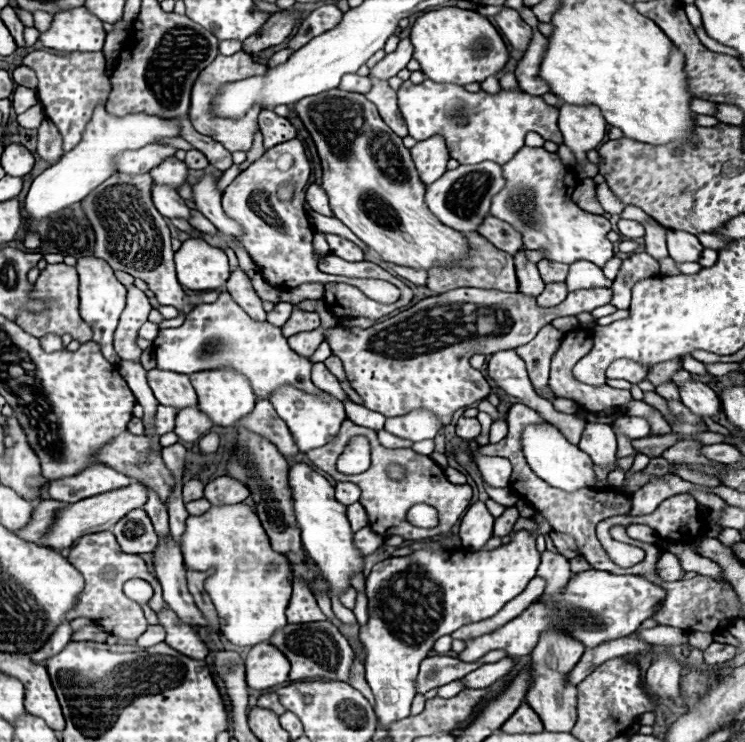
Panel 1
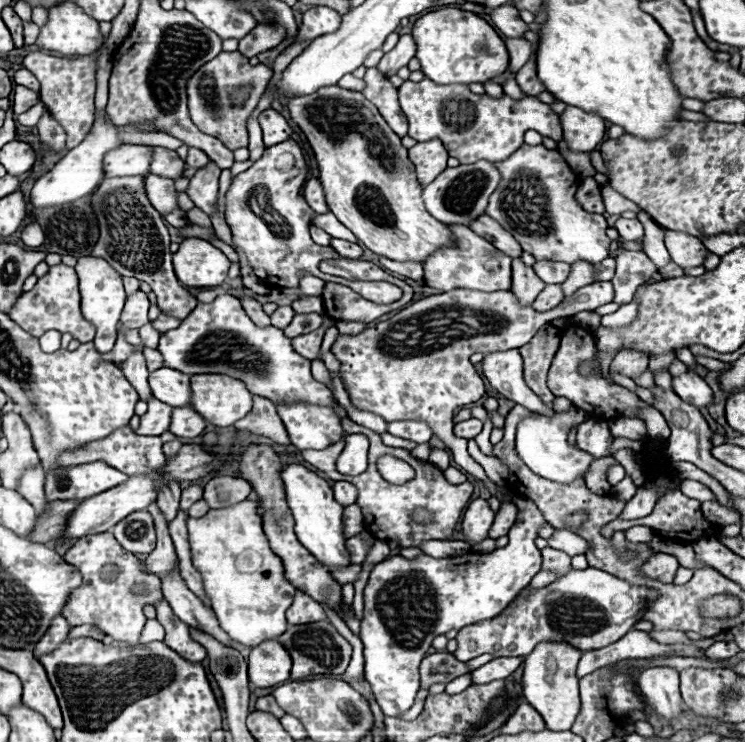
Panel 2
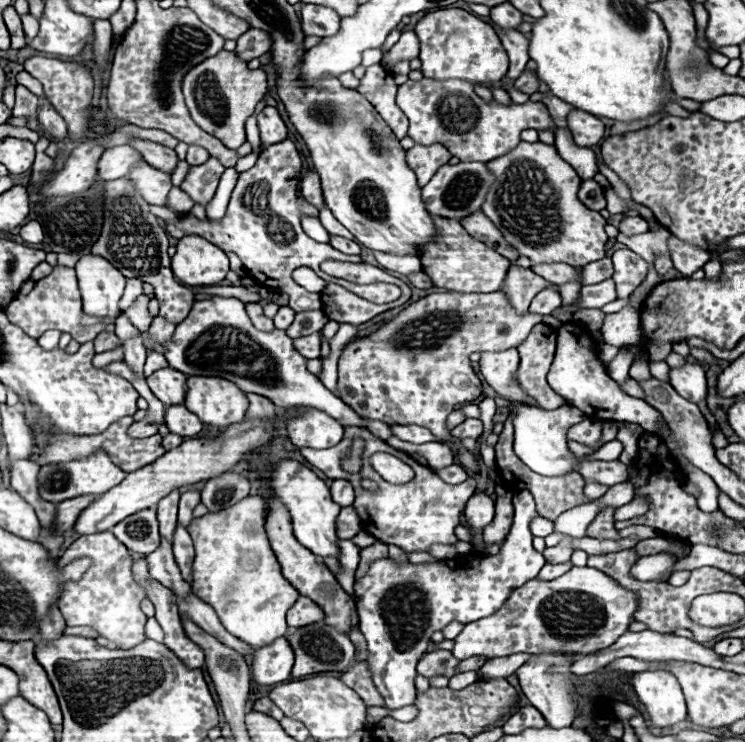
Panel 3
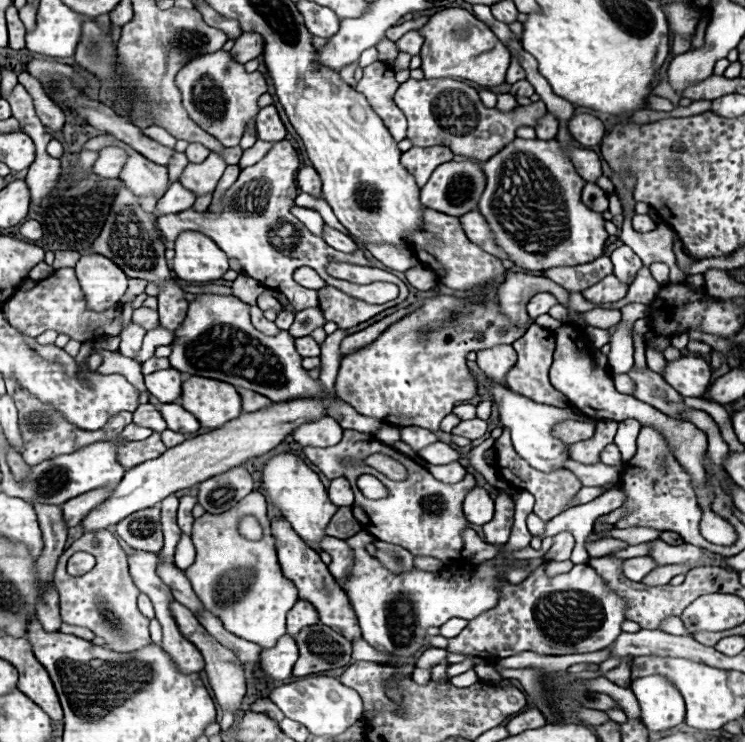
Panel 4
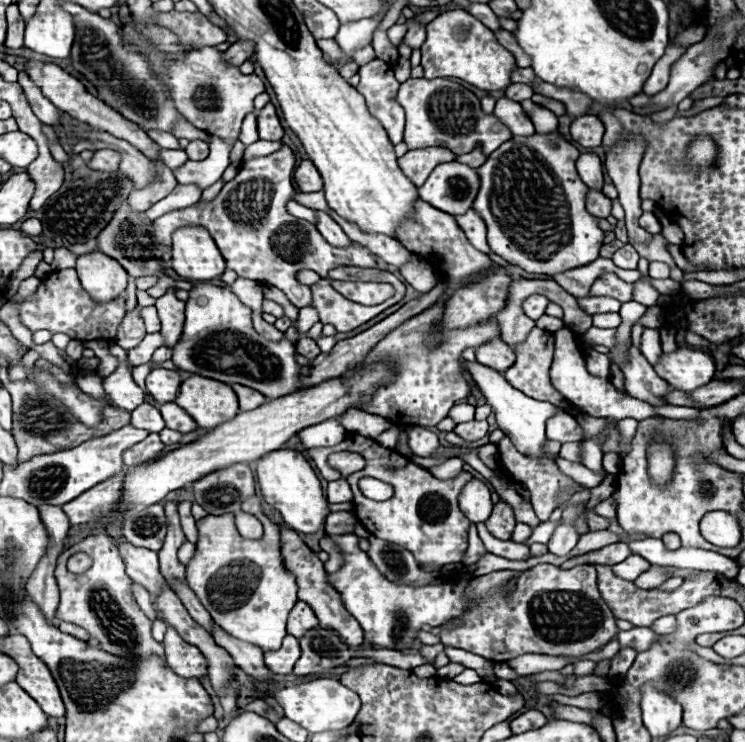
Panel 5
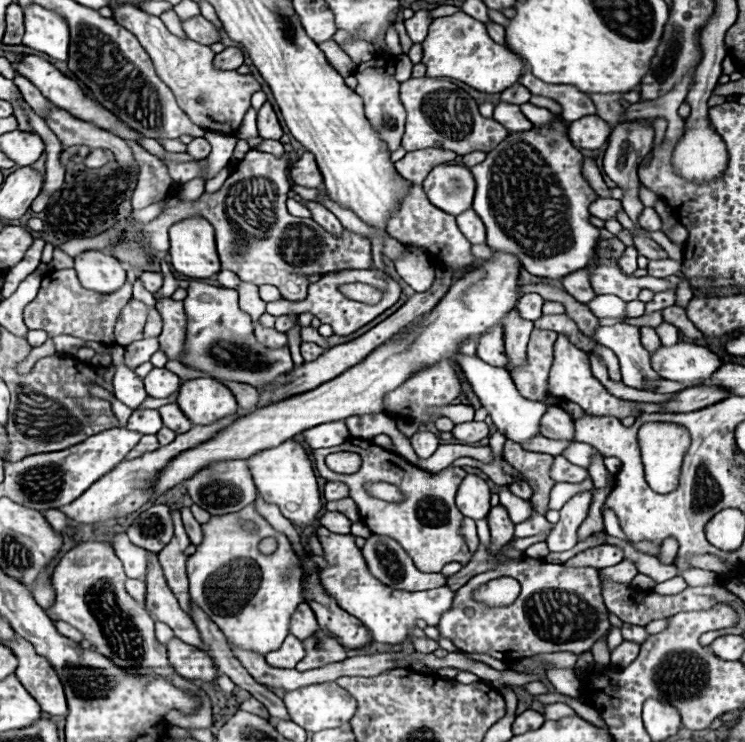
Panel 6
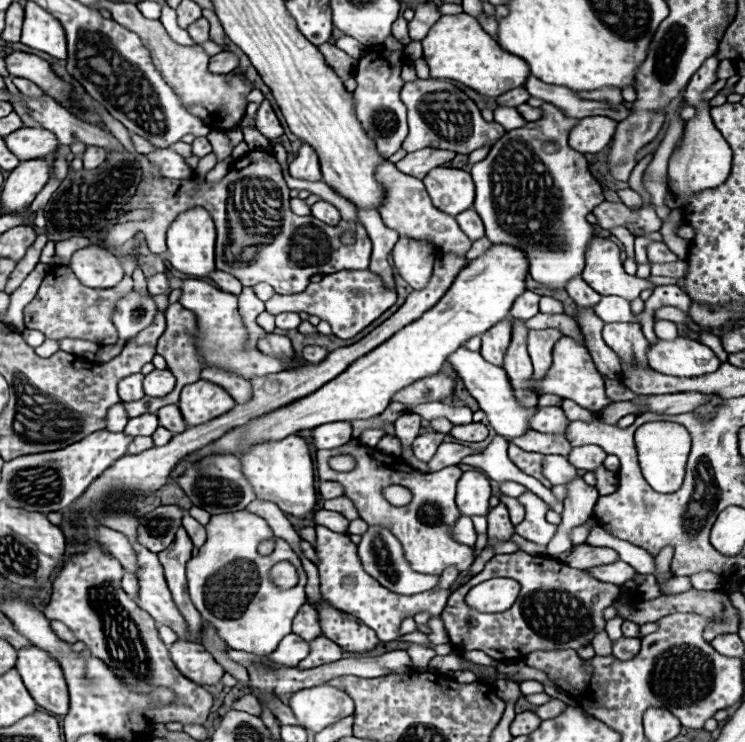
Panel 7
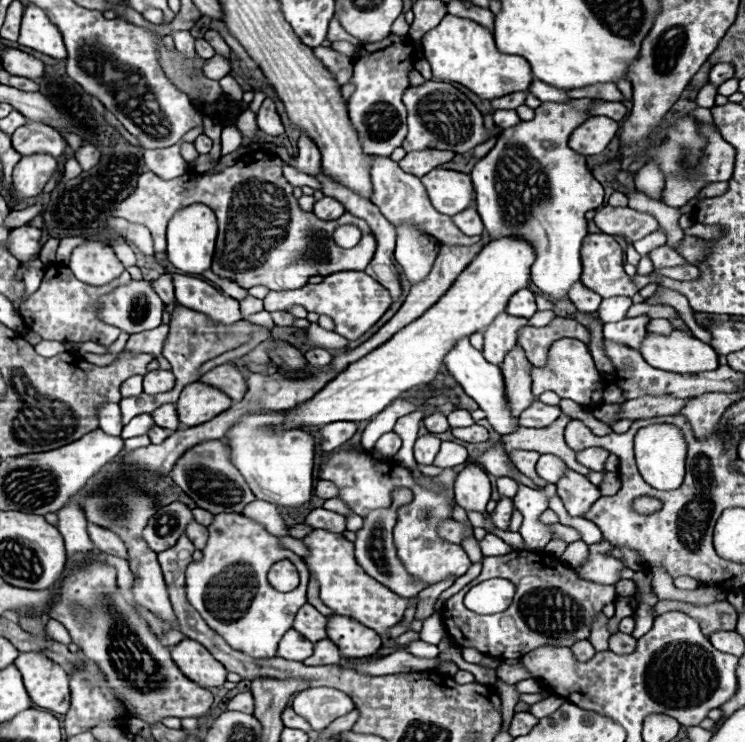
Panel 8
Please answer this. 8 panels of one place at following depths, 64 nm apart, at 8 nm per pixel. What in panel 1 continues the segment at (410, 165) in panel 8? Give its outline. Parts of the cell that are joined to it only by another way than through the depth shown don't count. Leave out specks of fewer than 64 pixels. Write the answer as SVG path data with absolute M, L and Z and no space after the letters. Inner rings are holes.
M440 136L418 142L414 148L410 148L410 154L424 184L432 184L434 180L438 180L446 172L446 162L450 160L446 144L444 140L440 140Z

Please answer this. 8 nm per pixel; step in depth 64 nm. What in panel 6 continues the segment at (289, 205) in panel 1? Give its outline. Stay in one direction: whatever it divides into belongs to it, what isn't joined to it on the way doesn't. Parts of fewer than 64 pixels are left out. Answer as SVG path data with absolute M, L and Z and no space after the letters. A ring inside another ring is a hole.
M250 150L244 156L244 160L238 162L236 170L228 176L228 180L222 184L222 188L218 192L214 192L214 194L204 192L198 200L184 202L178 196L182 192L182 186L178 184L170 192L172 196L168 194L166 198L158 200L158 202L162 202L162 212L152 222L144 224L144 228L142 228L144 238L152 250L166 252L168 250L168 228L172 224L180 222L182 218L188 218L192 214L202 214L214 226L216 248L218 248L222 270L230 270L242 282L250 282L256 286L272 284L288 300L304 300L306 288L308 288L308 274L330 274L330 272L346 269L369 269L372 266L372 254L370 254L370 240L368 238L354 234L350 230L344 230L344 234L340 238L334 238L332 234L324 232L324 228L320 228L320 224L316 224L312 218L296 218L296 216L288 214L286 200L288 200L290 186L284 184L286 174L288 174L288 158L286 156L276 158L276 156L266 154L266 152ZM346 284L342 286L342 292L348 296L348 298L354 298L354 300L360 300L360 302L378 302L380 300L380 292L372 286L362 286L362 284Z

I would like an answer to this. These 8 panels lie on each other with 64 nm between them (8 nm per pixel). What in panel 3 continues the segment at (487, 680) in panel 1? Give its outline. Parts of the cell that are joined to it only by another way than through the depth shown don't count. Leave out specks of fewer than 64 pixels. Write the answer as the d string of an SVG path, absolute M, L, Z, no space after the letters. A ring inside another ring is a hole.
M516 654L516 656L504 656L500 660L488 660L480 670L478 678L480 680L492 680L492 678L508 678L510 674L516 672L522 664L526 664L532 658L532 654Z

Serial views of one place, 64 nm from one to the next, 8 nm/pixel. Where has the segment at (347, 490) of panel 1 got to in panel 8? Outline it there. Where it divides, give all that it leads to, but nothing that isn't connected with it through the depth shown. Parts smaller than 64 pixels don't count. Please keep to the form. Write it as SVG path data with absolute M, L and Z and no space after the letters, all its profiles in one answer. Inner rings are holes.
M318 480L316 488L314 488L314 494L316 494L318 498L324 498L324 500L334 498L336 492L338 492L338 488L336 488L332 482L328 482L328 480Z

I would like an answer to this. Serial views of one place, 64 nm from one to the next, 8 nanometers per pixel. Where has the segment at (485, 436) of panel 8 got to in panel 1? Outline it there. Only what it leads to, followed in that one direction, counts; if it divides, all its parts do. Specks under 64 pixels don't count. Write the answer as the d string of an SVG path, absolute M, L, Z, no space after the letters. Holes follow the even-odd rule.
M460 418L456 424L456 434L462 440L474 440L480 434L480 430L482 430L482 426L476 418Z

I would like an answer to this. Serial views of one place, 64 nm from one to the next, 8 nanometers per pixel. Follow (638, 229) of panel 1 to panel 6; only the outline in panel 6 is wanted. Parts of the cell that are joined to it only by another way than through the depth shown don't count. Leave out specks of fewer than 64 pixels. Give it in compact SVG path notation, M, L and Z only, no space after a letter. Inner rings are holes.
M644 208L640 218L638 218L638 224L644 228L644 230L660 230L662 228L662 222L660 222L660 216L656 214L654 208Z

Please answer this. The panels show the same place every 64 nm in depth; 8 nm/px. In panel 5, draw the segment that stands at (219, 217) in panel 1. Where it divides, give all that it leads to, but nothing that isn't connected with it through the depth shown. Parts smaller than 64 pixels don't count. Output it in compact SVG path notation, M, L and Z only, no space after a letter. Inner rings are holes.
M210 136L208 142L210 142L210 154L206 160L200 162L188 160L184 166L174 170L178 184L198 184L200 188L206 188L224 174L224 170L230 164L232 144L220 140L218 136Z

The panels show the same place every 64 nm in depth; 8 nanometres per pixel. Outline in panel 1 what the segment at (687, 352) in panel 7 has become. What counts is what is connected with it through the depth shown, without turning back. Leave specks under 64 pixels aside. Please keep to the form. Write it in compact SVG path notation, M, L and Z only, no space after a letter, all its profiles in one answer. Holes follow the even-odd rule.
M688 380L688 382L680 384L678 390L680 390L682 402L692 412L696 412L700 418L704 418L704 416L712 418L720 410L720 400L718 400L716 392L698 380Z

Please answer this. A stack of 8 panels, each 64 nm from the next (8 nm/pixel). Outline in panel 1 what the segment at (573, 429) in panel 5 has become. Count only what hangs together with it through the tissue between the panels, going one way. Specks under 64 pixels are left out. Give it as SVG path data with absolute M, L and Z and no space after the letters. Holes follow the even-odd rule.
M588 422L582 438L580 438L580 450L584 450L594 464L610 466L610 470L616 470L616 434L612 432L610 424L602 422Z

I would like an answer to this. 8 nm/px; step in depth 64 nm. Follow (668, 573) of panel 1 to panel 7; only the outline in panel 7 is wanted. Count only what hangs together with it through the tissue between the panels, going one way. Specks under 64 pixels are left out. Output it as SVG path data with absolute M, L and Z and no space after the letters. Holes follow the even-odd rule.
M616 560L612 564L592 566L586 572L590 576L594 576L596 580L600 580L600 582L608 582L608 584L616 584L616 586L624 584L626 580L632 580L632 574L634 574L634 570L626 562L622 562L622 560Z

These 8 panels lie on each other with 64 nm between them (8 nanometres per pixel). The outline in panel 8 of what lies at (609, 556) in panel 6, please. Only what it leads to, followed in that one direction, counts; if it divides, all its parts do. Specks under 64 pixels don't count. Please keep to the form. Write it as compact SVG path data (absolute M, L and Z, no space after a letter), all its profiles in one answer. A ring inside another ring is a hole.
M576 540L572 544L568 544L568 566L576 568L580 562L584 562L588 556L588 546L582 540Z

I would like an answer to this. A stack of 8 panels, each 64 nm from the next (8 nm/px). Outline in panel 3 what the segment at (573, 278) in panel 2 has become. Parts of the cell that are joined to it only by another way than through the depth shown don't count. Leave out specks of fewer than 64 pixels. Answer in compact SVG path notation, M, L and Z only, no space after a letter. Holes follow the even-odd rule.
M572 282L572 284L560 286L560 296L562 296L562 304L564 306L574 304L578 300L578 296L580 296L580 284L578 282Z

